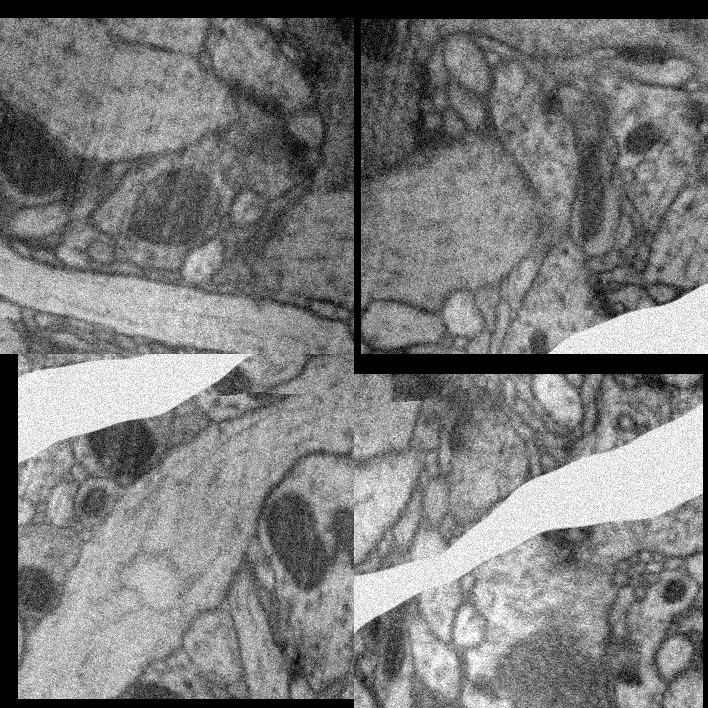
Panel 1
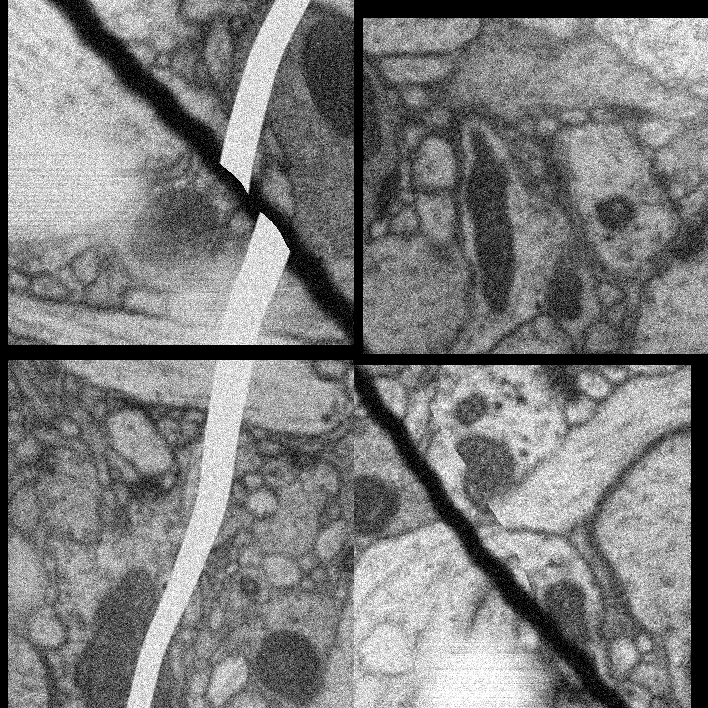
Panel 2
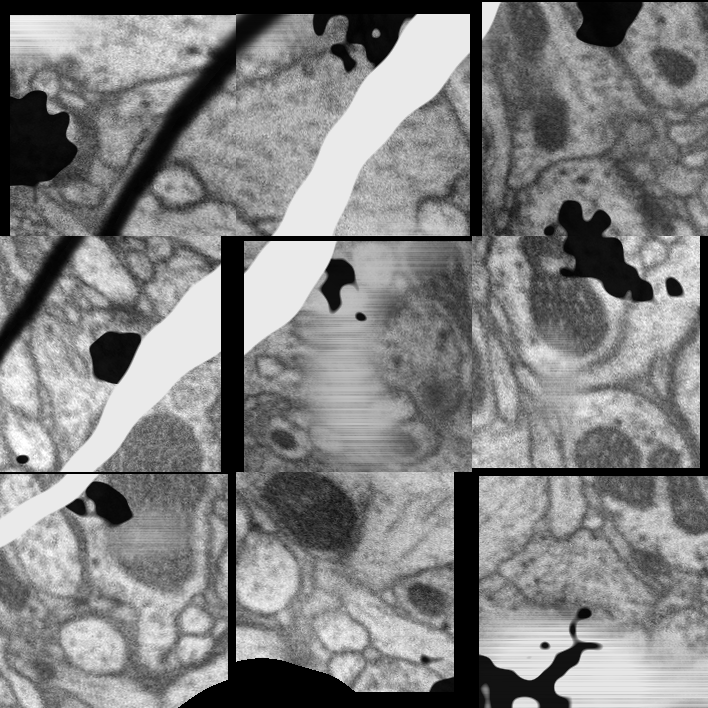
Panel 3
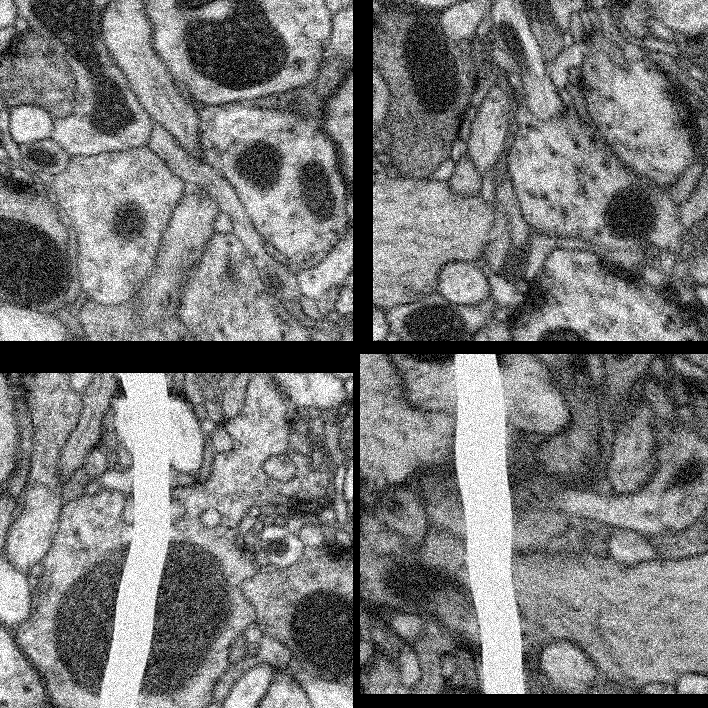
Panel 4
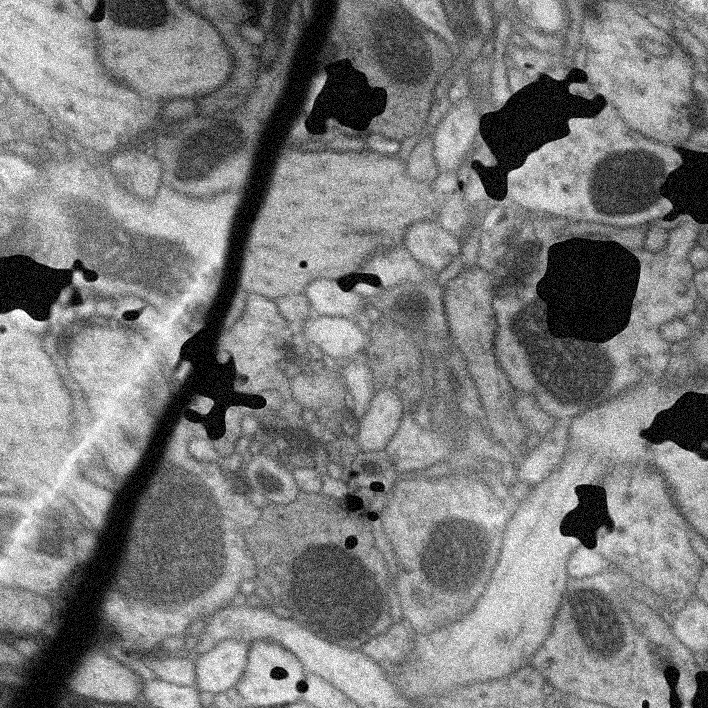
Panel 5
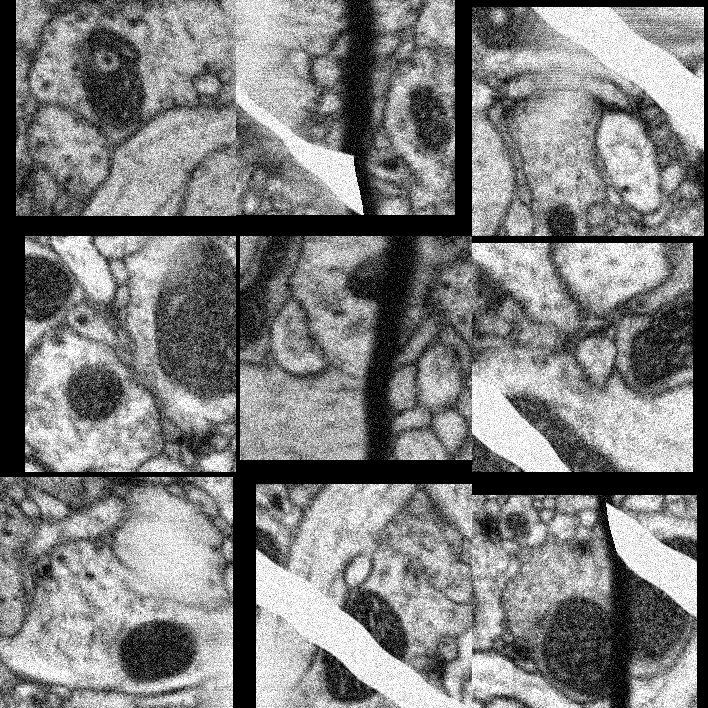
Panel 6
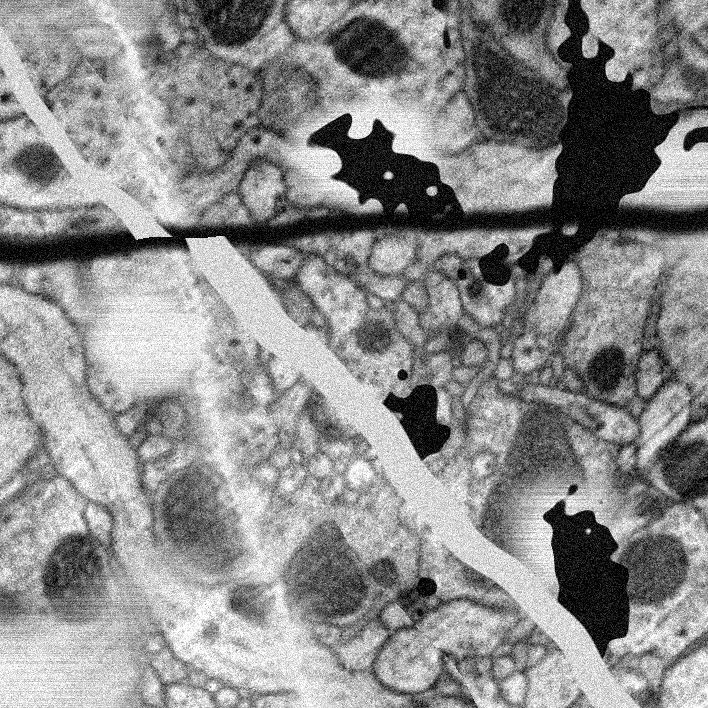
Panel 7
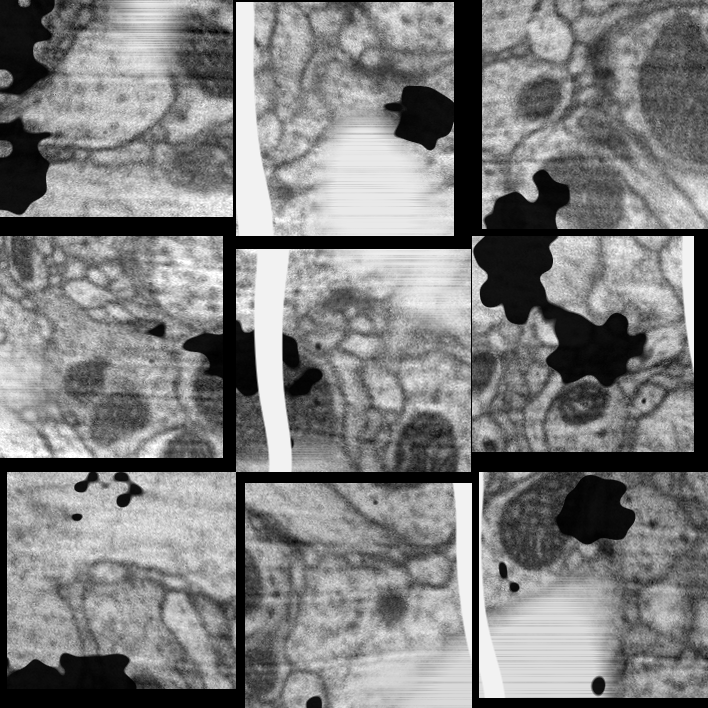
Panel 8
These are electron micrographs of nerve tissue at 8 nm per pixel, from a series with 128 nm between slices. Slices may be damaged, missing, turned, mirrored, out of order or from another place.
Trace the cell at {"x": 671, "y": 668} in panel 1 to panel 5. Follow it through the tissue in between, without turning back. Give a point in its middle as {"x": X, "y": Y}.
{"x": 217, "y": 672}

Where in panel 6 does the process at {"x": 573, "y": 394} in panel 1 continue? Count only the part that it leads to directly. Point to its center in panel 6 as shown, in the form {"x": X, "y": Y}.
{"x": 628, "y": 159}

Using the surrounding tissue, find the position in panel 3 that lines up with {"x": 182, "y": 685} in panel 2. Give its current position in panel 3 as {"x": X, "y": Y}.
{"x": 203, "y": 536}

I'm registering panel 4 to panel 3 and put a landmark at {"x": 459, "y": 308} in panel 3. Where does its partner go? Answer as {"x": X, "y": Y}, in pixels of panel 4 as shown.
{"x": 84, "y": 53}

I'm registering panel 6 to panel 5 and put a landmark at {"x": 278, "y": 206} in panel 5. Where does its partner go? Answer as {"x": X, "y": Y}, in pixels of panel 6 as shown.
{"x": 344, "y": 433}

